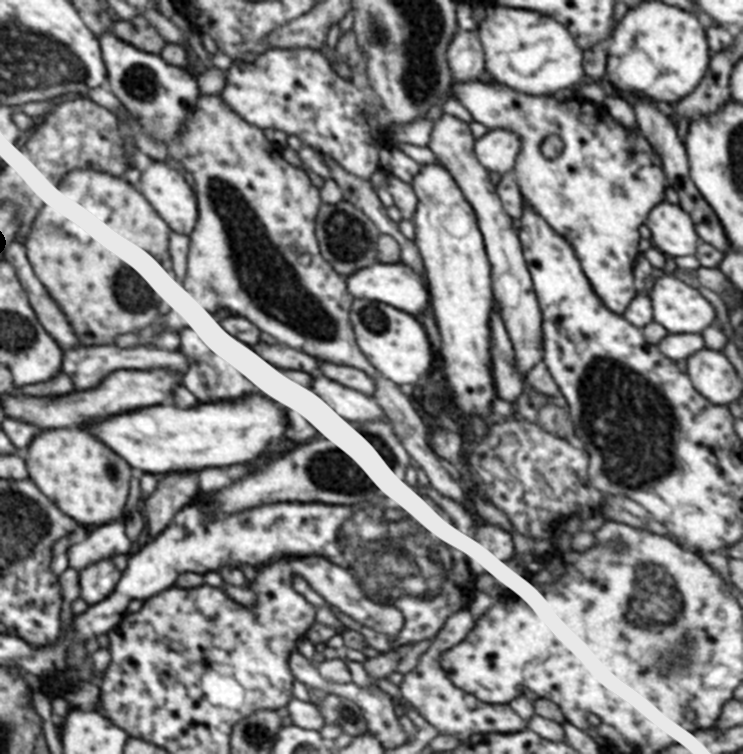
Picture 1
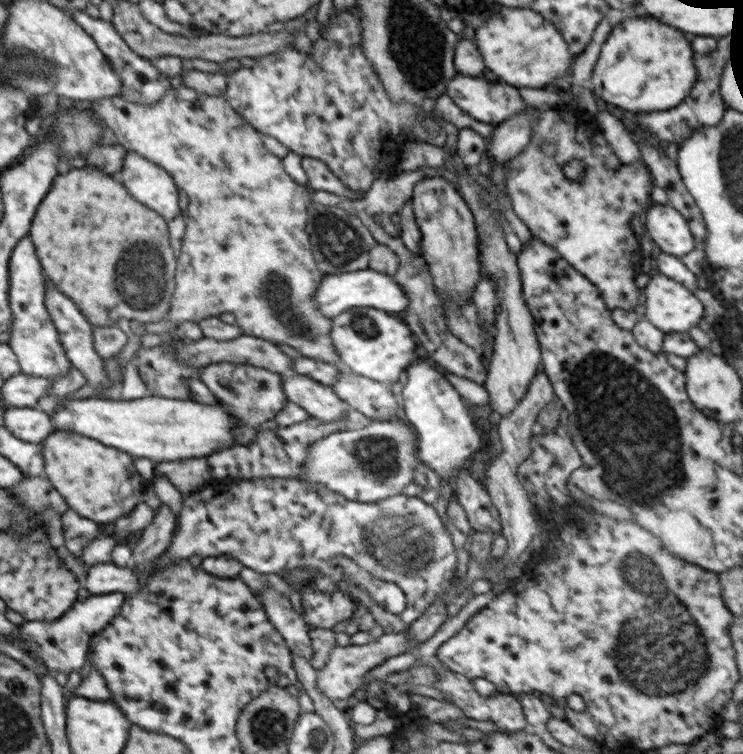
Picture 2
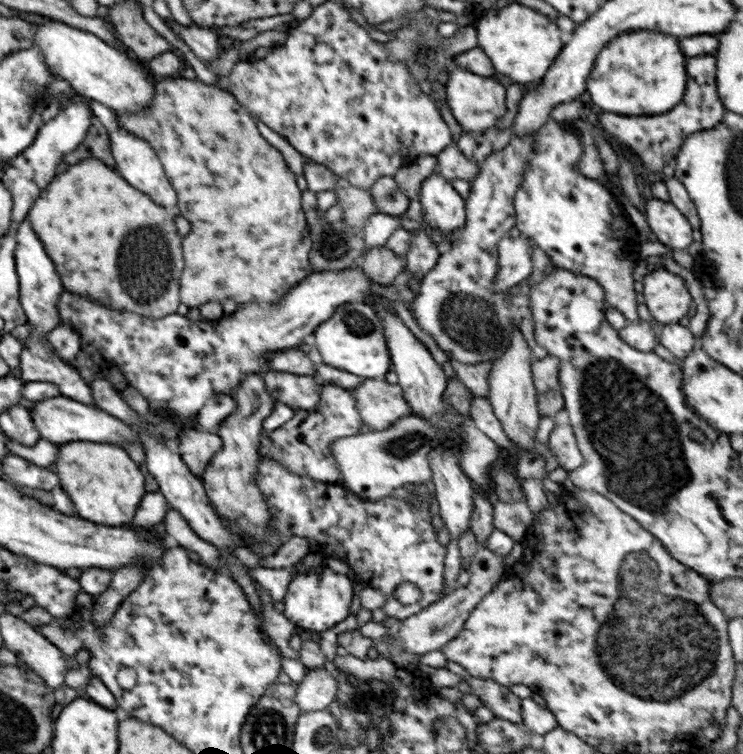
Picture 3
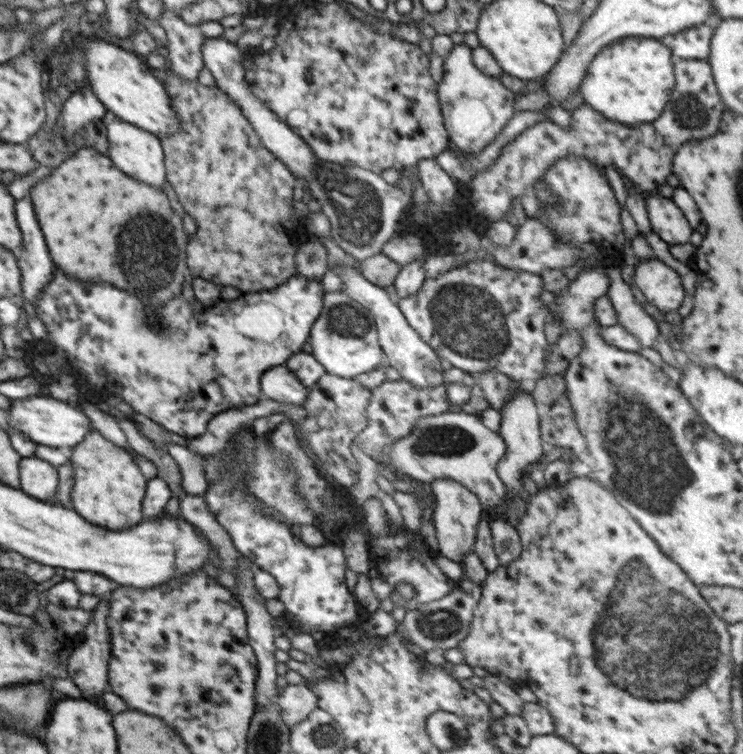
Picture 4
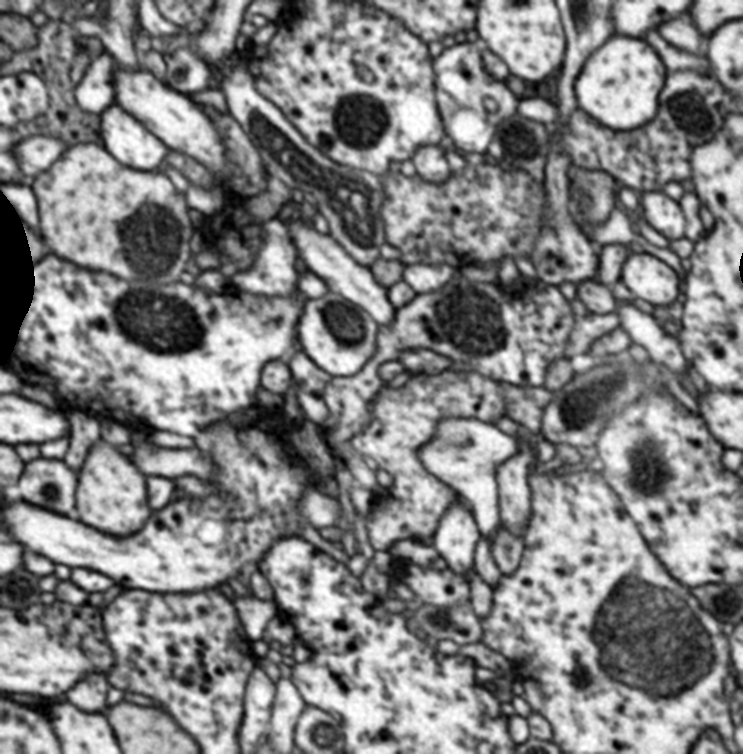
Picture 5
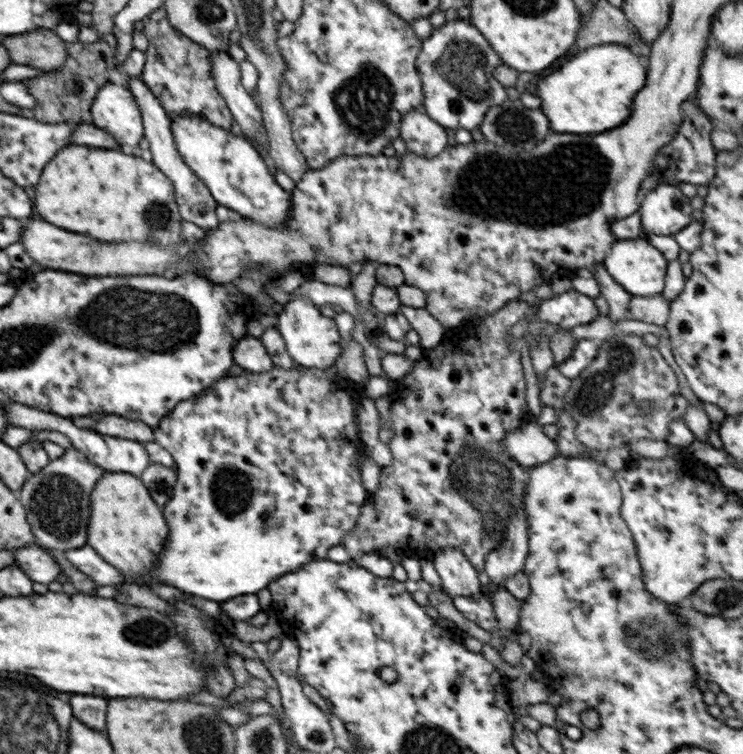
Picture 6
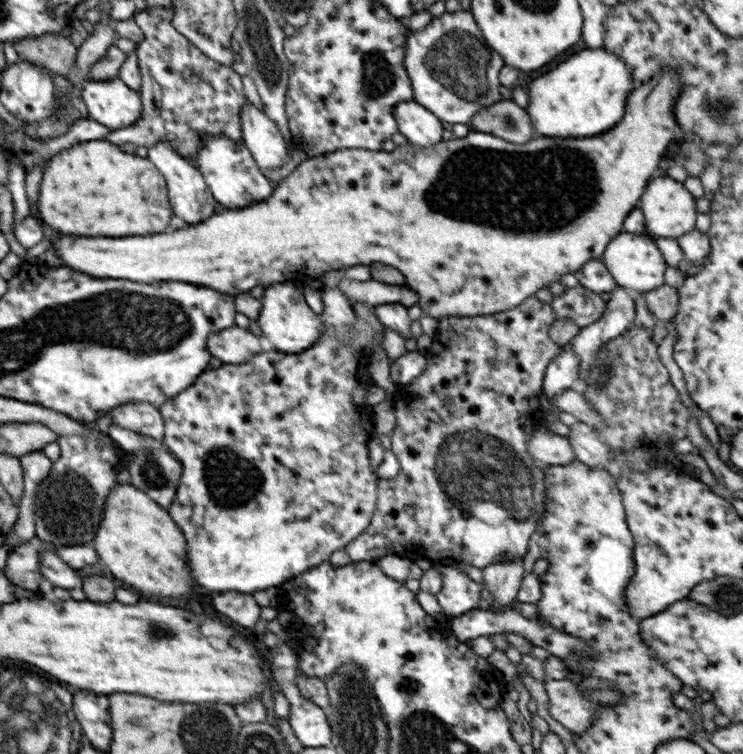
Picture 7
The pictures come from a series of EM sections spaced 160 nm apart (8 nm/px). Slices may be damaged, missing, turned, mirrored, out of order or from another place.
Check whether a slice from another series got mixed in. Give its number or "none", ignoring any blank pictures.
none

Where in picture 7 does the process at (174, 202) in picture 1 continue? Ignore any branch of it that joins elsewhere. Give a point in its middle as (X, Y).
(112, 104)

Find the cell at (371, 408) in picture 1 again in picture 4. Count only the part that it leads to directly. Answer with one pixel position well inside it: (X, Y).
(280, 384)

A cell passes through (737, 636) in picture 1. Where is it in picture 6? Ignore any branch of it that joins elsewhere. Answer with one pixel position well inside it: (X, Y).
(603, 643)

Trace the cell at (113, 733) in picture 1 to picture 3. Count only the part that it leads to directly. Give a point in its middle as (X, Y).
(86, 740)

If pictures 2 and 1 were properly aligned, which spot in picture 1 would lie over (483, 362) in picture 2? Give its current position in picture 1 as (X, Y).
(488, 356)

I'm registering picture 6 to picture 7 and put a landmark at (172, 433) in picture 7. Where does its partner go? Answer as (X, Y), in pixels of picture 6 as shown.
(172, 433)

